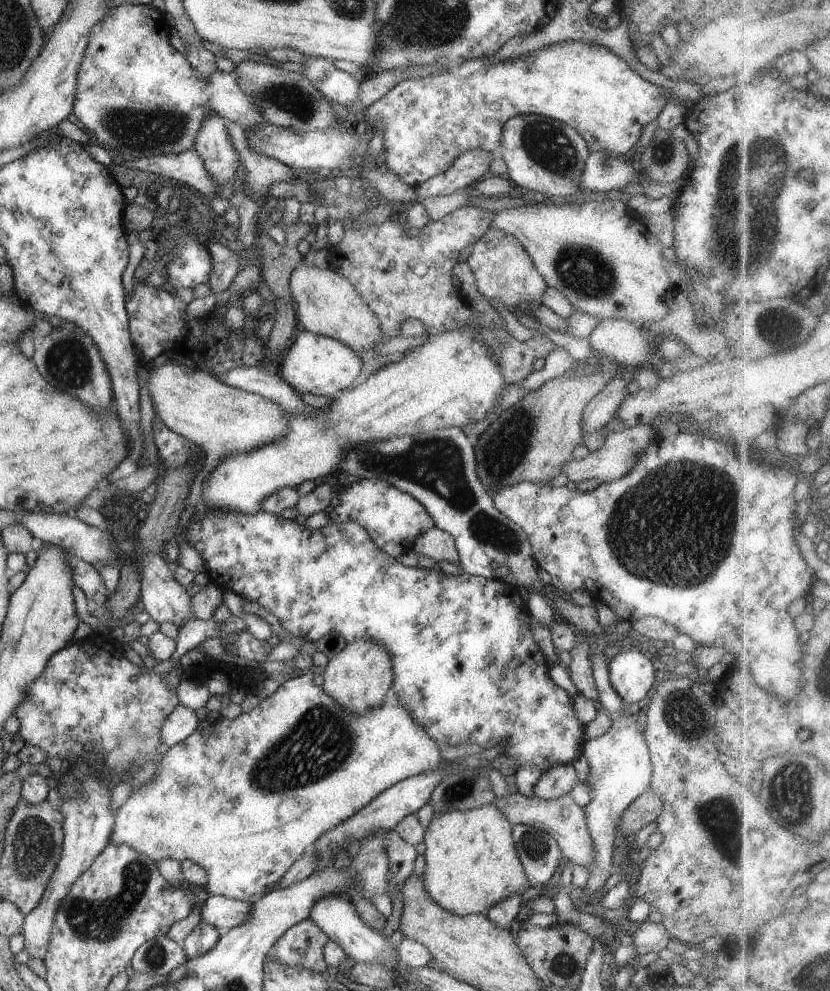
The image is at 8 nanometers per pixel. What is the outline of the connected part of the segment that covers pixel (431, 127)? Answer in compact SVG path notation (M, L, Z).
M562 41L554 43L532 52L526 53L525 55L519 56L515 59L506 59L505 61L487 61L485 59L470 59L464 61L462 64L452 66L449 69L444 69L440 72L429 74L425 77L416 77L414 79L406 79L400 81L397 85L394 85L383 97L380 97L374 104L371 104L365 113L360 116L361 126L360 131L369 135L370 133L380 129L382 136L384 136L383 143L383 154L381 162L386 164L386 167L390 172L393 172L406 186L415 188L420 186L422 183L426 183L436 175L445 173L451 166L452 163L461 154L466 151L474 149L482 149L498 155L501 148L501 134L503 131L503 124L512 117L518 115L540 115L543 117L550 117L551 119L563 122L573 128L582 135L582 138L588 145L590 153L594 151L606 151L612 155L624 155L634 144L639 144L639 138L642 134L642 128L646 126L651 120L658 117L661 110L667 103L667 96L665 95L666 89L659 85L650 83L644 78L640 77L637 72L632 71L626 61L623 61L618 55L615 55L610 49L607 49L604 45L595 45L592 43L582 41Z

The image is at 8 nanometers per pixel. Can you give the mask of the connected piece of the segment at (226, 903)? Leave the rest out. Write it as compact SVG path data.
M209 895L201 906L201 920L221 931L244 925L251 915L248 901L230 899L222 895Z

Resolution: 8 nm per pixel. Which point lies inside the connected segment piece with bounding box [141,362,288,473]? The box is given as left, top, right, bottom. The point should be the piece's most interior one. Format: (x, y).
(222, 420)

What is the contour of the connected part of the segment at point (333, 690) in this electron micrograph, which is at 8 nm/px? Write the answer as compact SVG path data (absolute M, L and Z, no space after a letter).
M362 639L347 644L344 650L328 661L320 685L333 702L361 717L373 708L380 708L387 701L392 683L392 657L383 646Z

